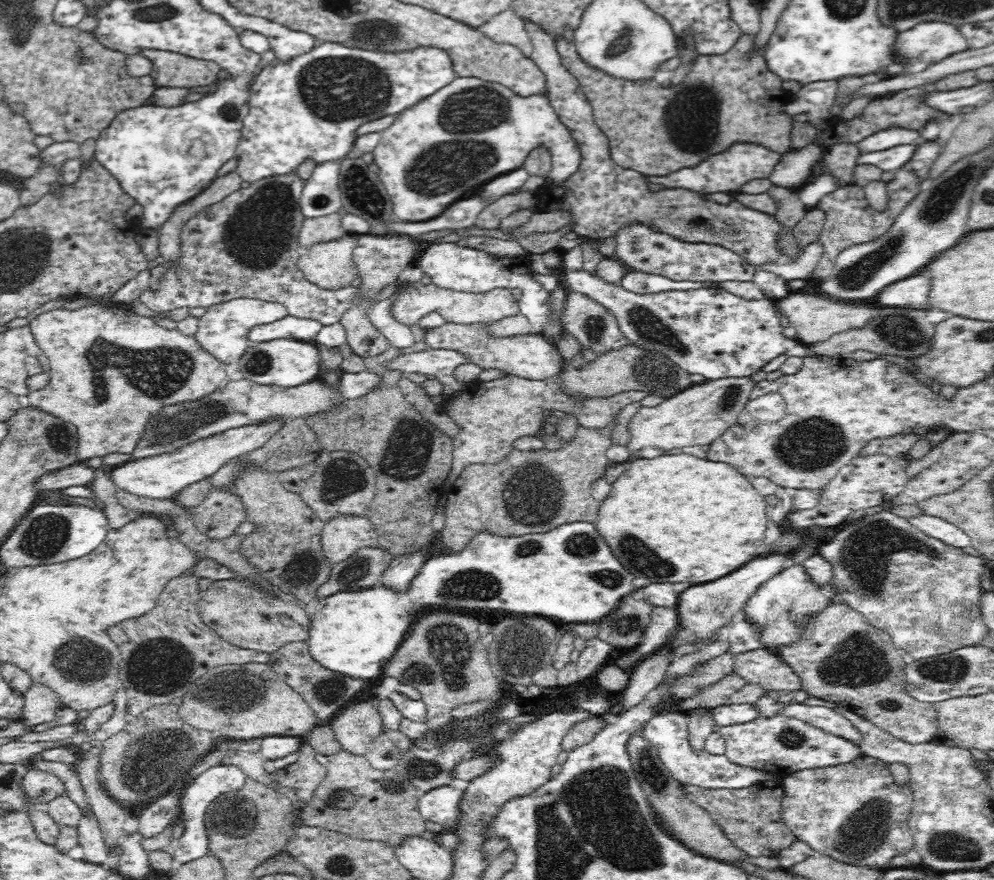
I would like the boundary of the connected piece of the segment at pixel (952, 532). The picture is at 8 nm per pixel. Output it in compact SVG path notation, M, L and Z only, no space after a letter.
M921 515L908 518L910 524L932 538L956 548L971 546L971 538L954 523L937 516Z

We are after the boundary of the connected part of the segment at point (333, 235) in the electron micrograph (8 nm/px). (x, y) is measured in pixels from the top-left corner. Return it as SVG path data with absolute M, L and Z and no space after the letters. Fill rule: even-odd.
M336 212L319 218L305 218L298 237L298 244L302 246L302 249L306 249L313 244L344 237L346 231L341 224L343 217Z

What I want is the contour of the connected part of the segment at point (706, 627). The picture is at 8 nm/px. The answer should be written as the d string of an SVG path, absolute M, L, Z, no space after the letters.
M766 554L762 558L748 562L740 570L736 570L736 572L732 572L720 580L700 583L700 586L692 586L685 591L680 591L680 604L678 604L676 612L680 614L682 628L696 632L696 639L698 640L716 634L718 629L736 619L747 600L756 592L757 588L760 588L762 583L770 580L786 568L786 560L788 558L782 554Z

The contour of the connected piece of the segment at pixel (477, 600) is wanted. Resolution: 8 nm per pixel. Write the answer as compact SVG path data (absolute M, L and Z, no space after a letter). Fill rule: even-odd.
M584 521L561 524L548 532L522 536L500 536L480 530L463 546L460 554L440 554L424 562L407 589L393 590L389 585L378 584L350 592L336 592L324 600L318 600L306 640L310 654L322 667L366 682L383 676L382 669L409 634L412 622L420 618L420 612L424 610L449 608L455 612L468 612L490 608L558 618L564 622L600 622L618 608L621 598L637 590L632 583L632 573L618 564L618 558L608 552L610 548L600 540L601 536L595 532L594 524ZM578 548L596 548L598 552L574 552Z

